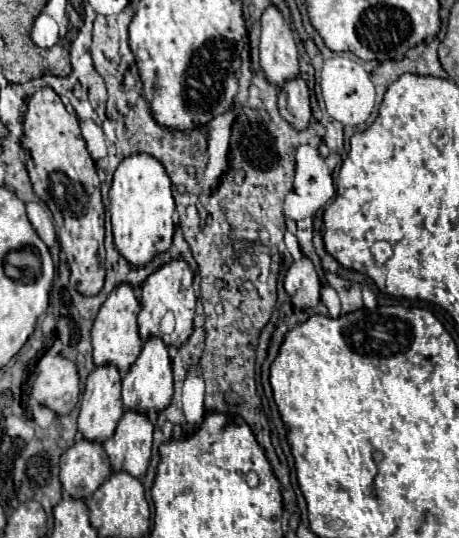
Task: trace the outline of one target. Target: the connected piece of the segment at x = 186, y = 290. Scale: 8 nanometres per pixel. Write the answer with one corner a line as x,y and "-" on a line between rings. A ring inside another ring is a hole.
172,260
170,264
162,266
158,272
148,276
144,286
140,288
140,308
142,308
140,314
138,314
140,338
142,340
162,338
166,346
180,348
192,334
192,320
194,320
194,314
196,314
196,296
194,296
194,288
192,288
192,270
190,270
190,266
184,260
-
166,310
174,312
176,328
174,328
172,334
162,336
160,330
158,330
158,322
166,314

